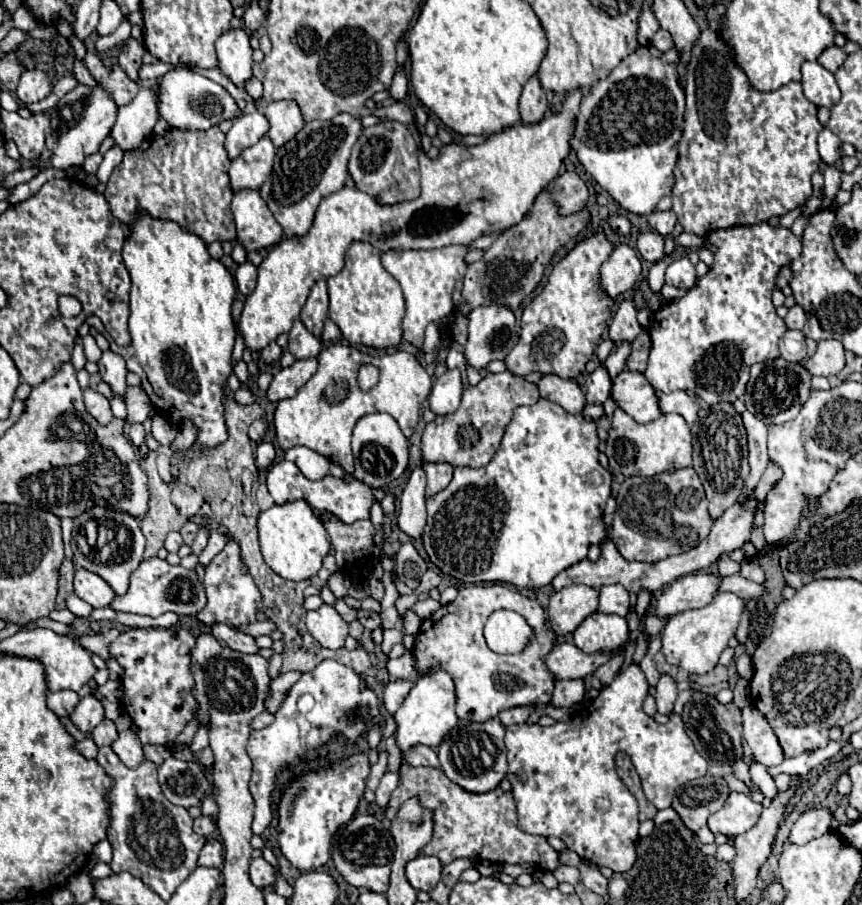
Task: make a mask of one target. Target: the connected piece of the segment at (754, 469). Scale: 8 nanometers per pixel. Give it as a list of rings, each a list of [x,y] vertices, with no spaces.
[[[747,410],[741,414],[743,418],[743,426],[747,430],[747,446],[749,446],[749,466],[751,466],[751,474],[745,480],[743,492],[739,496],[739,500],[745,500],[753,494],[753,486],[759,482],[759,478],[763,476],[767,462],[769,462],[769,454],[767,454],[767,426],[757,420],[753,414],[749,414]]]

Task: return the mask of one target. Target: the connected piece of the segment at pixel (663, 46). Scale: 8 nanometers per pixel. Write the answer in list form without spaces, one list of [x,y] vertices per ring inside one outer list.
[[[659,28],[659,30],[657,30],[657,34],[653,36],[653,46],[655,46],[655,48],[659,48],[661,52],[667,52],[669,48],[673,48],[673,38],[671,38],[671,34],[669,34],[667,30]]]

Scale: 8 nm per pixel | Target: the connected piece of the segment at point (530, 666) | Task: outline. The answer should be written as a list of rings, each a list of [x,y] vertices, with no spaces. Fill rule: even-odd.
[[[469,584],[459,590],[455,602],[441,606],[431,618],[423,620],[417,634],[417,644],[413,656],[421,674],[433,674],[435,670],[445,670],[453,676],[457,686],[457,716],[471,722],[487,722],[495,718],[501,710],[513,706],[539,706],[547,704],[553,696],[555,678],[545,666],[549,650],[557,646],[557,636],[547,624],[545,610],[537,600],[523,596],[509,584]],[[495,610],[515,610],[527,618],[535,628],[535,638],[539,642],[527,646],[519,654],[497,654],[493,652],[485,638],[483,626]]]

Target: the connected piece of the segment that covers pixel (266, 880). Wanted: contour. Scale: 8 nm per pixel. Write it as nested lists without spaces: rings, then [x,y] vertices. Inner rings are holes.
[[[253,858],[249,862],[249,878],[257,888],[271,888],[275,882],[275,870],[263,858]]]

